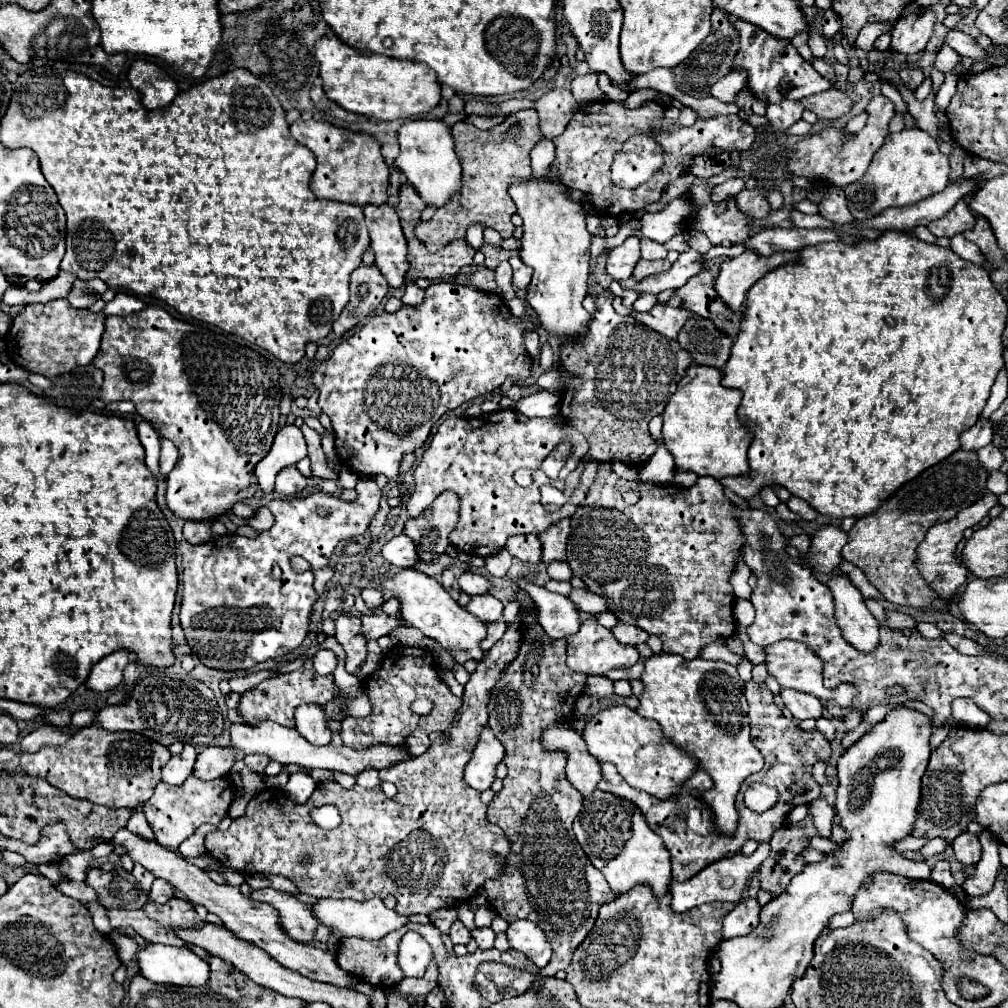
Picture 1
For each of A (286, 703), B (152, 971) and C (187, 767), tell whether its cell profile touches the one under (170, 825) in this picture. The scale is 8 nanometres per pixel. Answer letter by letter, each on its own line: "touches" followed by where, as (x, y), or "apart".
A: apart
B: apart
C: touches (178, 784)

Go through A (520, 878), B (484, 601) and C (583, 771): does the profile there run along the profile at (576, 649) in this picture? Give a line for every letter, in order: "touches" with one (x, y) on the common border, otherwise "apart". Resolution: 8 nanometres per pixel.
A: touches (568, 664)
B: apart
C: apart

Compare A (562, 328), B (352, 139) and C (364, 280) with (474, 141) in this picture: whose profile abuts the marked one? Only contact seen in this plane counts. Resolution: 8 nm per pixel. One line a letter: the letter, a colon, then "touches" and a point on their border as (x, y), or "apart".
A: touches (511, 196)
B: apart
C: apart

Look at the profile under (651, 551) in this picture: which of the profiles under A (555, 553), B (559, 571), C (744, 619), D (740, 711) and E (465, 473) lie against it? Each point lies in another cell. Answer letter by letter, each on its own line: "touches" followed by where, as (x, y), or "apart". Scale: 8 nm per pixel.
A: touches (567, 538)
B: touches (569, 566)
C: touches (732, 611)
D: touches (681, 656)
E: touches (576, 509)

